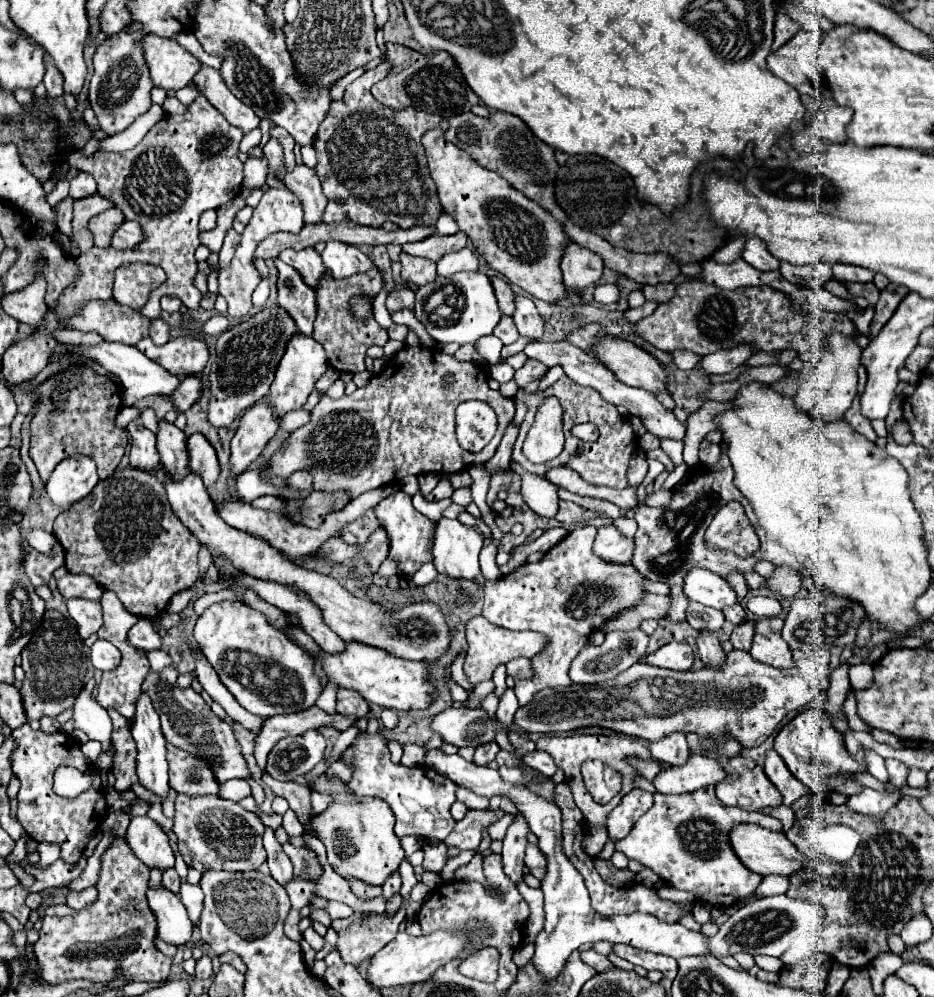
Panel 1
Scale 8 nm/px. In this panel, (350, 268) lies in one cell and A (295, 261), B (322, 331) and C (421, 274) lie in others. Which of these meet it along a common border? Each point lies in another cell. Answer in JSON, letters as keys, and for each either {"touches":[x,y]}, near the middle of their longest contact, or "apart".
{"A":{"touches":[323,262]},"B":{"touches":[349,276]},"C":"apart"}

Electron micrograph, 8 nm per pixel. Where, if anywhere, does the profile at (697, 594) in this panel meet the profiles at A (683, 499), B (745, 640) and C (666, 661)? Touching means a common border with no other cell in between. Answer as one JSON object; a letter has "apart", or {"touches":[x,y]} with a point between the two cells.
{"A":{"touches":[700,568]},"B":"apart","C":"apart"}

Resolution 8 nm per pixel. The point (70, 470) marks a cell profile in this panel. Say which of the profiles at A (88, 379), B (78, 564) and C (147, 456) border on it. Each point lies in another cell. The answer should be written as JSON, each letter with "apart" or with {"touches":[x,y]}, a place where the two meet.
{"A":{"touches":[77,454]},"B":{"touches":[86,495]},"C":"apart"}

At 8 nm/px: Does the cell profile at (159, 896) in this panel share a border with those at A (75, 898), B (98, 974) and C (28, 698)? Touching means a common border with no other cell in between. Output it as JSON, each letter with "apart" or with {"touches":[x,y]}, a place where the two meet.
{"A":"apart","B":{"touches":[152,912]},"C":"apart"}

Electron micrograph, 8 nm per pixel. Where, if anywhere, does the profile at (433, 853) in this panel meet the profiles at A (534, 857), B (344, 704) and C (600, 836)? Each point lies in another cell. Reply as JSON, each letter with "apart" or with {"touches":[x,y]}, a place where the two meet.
{"A":"apart","B":"apart","C":"apart"}

